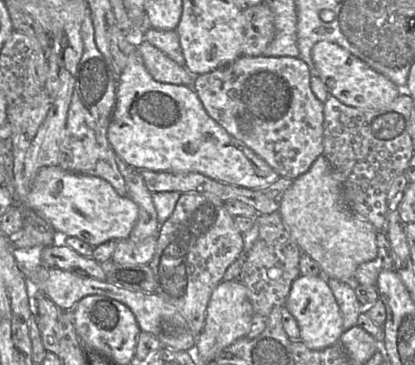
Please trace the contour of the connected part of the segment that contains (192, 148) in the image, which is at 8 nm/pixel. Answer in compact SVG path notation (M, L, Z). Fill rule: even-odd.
M138 49L136 52L134 52L134 54L131 54L128 57L127 64L121 70L121 73L118 77L116 88L116 102L111 122L108 127L107 137L117 157L138 170L161 171L172 173L199 173L217 182L243 187L247 189L263 188L275 183L280 178L280 176L266 163L266 161L259 157L243 142L235 139L230 134L228 134L228 132L222 126L220 126L214 119L212 119L208 115L202 102L200 101L197 93L192 88L192 86L175 85L155 81L146 69L146 67L144 66Z

